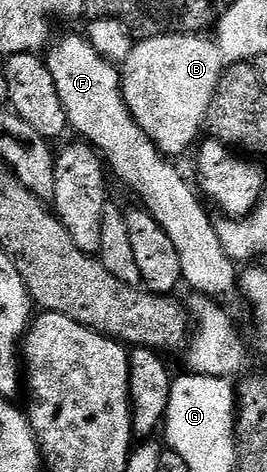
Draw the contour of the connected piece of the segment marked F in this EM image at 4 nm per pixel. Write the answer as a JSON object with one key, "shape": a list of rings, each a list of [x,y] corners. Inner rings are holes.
{"shape":[[[61,37],[48,46],[47,64],[51,71],[51,79],[55,79],[55,88],[59,91],[59,99],[63,99],[63,107],[67,111],[69,129],[77,132],[78,138],[84,139],[101,154],[106,166],[126,185],[134,189],[143,200],[143,208],[150,213],[167,231],[167,239],[175,251],[179,251],[179,267],[184,284],[190,285],[194,294],[210,299],[222,299],[229,297],[239,289],[239,269],[233,260],[223,251],[223,245],[217,235],[214,220],[209,219],[204,207],[197,202],[198,194],[194,186],[185,182],[185,177],[176,169],[174,162],[166,157],[164,153],[157,150],[157,145],[145,134],[135,123],[127,103],[123,99],[121,90],[121,74],[118,66],[112,65],[107,59],[103,59],[91,43],[84,37]]]}

